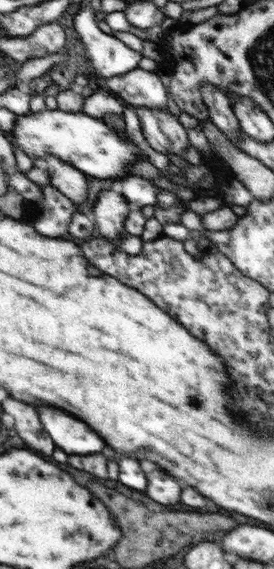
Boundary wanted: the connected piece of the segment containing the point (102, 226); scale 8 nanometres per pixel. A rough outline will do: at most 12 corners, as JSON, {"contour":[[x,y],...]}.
{"contour":[[103,189],[92,221],[103,239],[127,236],[123,220],[130,206],[121,194]]}

